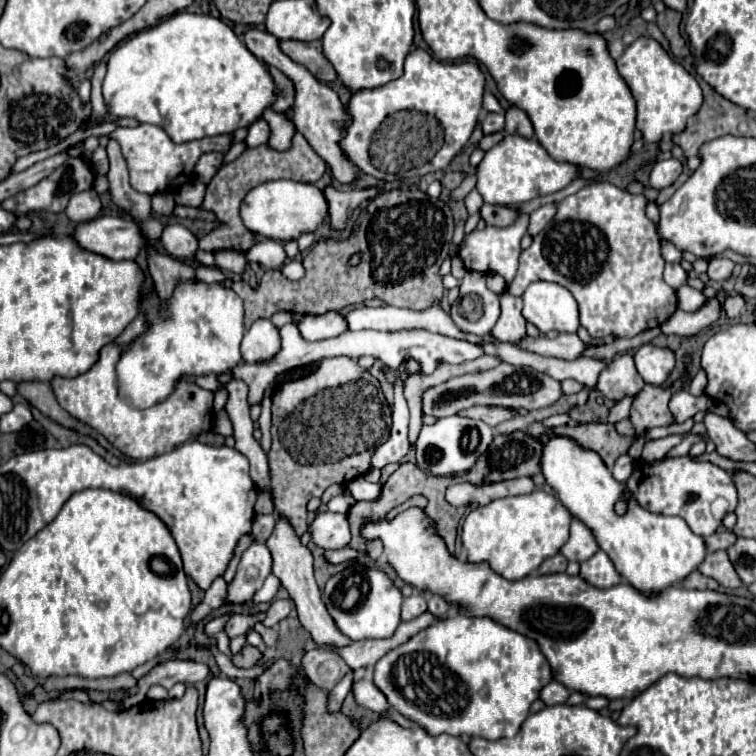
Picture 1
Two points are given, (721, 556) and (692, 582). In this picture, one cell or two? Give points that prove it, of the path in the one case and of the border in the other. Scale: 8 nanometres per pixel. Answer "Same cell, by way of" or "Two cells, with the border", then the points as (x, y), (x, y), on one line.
Two cells, with the border (698, 570), (703, 575), (713, 578), (716, 582), (718, 582), (718, 586), (720, 588)

